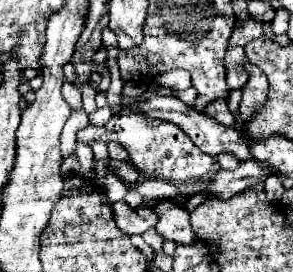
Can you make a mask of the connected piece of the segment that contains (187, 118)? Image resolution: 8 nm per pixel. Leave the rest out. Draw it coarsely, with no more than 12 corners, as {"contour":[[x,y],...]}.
{"contour":[[174,96],[130,108],[174,122],[202,152],[252,158],[238,130]]}

